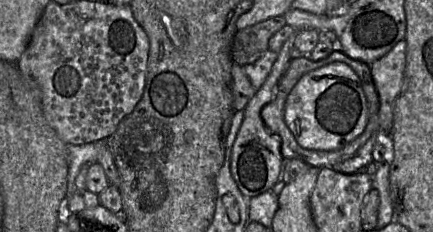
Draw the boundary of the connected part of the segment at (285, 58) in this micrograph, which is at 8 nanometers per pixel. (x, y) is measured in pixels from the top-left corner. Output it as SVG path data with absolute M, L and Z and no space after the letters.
M295 31L283 44L266 81L243 110L243 122L233 144L230 170L239 190L248 199L271 190L281 177L284 158L280 151L280 140L266 125L262 117L262 109L273 99L278 83L291 58L298 54L294 50L297 33L298 31Z

